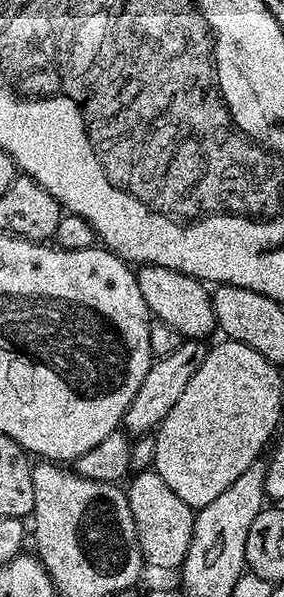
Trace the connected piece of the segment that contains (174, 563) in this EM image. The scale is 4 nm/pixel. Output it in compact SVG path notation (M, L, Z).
M154 471L135 474L127 482L126 492L145 566L179 570L190 547L196 518L194 510L182 503L182 499L178 499L178 495L174 495L174 491L170 491L170 487L166 487L166 483Z

